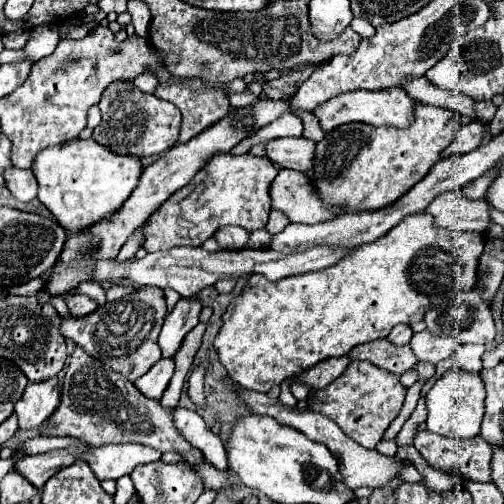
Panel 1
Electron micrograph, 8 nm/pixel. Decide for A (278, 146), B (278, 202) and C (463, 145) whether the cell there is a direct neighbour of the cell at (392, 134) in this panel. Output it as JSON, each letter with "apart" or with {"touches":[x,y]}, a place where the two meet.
{"A":{"touches":[314,158]},"B":{"touches":[320,195]},"C":{"touches":[451,142]}}

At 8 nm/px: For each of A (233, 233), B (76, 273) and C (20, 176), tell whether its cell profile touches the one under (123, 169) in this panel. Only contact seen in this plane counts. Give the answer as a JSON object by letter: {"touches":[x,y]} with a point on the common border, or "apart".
{"A":"apart","B":{"touches":[112,211]},"C":{"touches":[36,181]}}

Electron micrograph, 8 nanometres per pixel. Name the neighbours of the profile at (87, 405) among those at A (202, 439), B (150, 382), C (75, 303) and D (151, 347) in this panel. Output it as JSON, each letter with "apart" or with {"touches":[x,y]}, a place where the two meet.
{"A":{"touches":[193,446]},"B":{"touches":[142,393]},"C":"apart","D":{"touches":[103,363]}}

